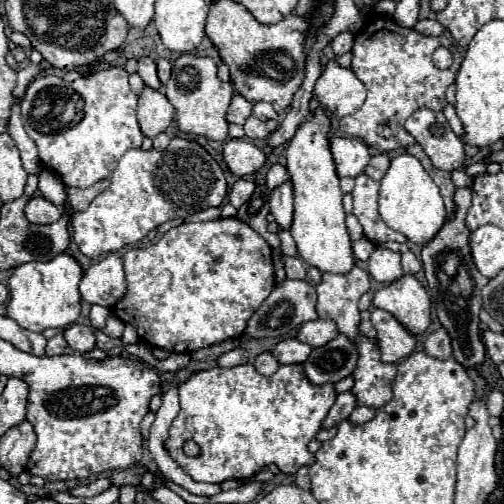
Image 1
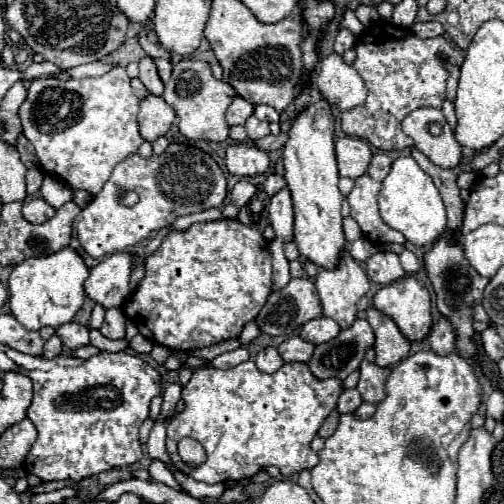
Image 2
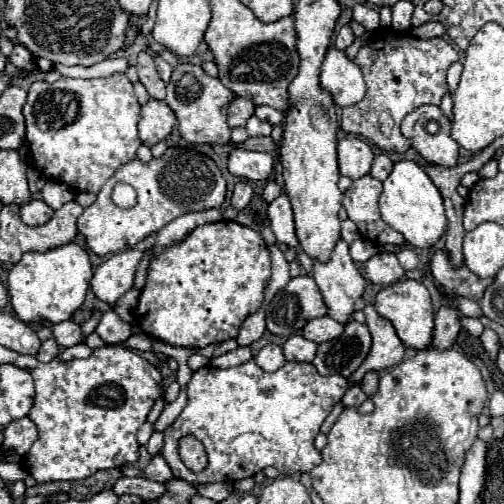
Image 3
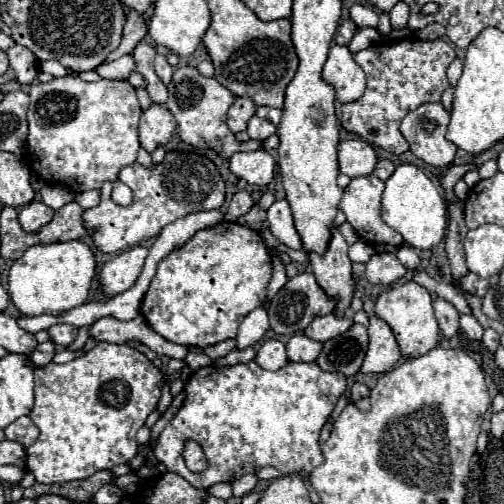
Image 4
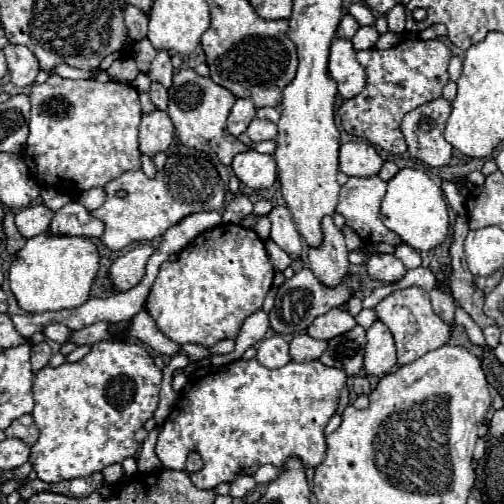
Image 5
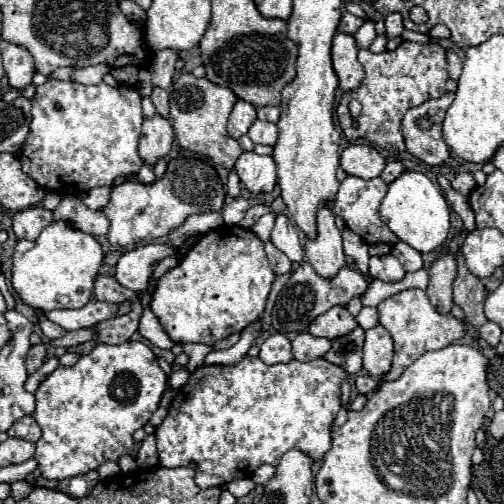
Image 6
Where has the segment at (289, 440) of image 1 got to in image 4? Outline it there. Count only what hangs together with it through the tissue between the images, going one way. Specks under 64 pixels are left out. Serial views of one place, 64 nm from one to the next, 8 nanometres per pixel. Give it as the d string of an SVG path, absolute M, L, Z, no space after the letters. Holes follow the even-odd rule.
M254 360L246 364L236 364L236 366L206 366L196 370L188 384L186 384L186 400L180 412L174 416L174 420L162 430L156 446L154 446L154 456L156 460L164 462L166 468L174 474L180 474L186 478L194 488L210 488L212 484L218 482L234 482L240 476L254 474L256 470L264 466L274 466L280 474L308 474L316 466L324 462L320 444L318 444L318 434L322 426L326 424L330 412L334 410L338 398L346 390L346 376L340 376L340 372L322 372L316 362L288 362L284 368L276 372L262 370ZM186 440L196 440L206 458L208 458L208 468L198 474L190 474L188 468L184 468L182 460L182 450Z

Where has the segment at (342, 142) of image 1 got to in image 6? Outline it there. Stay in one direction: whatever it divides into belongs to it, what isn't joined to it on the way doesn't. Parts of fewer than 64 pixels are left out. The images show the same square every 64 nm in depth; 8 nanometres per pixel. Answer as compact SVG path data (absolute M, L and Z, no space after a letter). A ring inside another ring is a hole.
M350 144L348 148L342 150L340 166L350 176L358 176L358 178L370 180L370 178L380 176L380 172L386 166L386 160L374 146Z

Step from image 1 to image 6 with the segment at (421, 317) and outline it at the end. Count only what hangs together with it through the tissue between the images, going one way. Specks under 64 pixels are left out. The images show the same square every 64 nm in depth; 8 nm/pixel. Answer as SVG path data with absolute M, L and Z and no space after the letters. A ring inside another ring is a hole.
M404 290L398 292L384 302L378 304L380 324L392 334L394 338L394 362L392 370L386 374L386 380L396 380L404 368L408 368L412 362L416 362L426 350L440 350L458 340L464 334L464 322L456 320L452 314L444 316L438 314L436 308L432 308L428 296L424 290Z

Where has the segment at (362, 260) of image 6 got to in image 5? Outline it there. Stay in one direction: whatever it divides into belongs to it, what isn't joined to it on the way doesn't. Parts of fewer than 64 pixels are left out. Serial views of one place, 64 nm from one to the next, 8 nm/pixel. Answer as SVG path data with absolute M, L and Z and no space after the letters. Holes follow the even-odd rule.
M344 226L344 228L342 228L342 234L344 234L344 238L346 238L346 246L348 246L348 250L356 250L356 248L362 246L360 236L356 236L356 232L354 232L350 226Z

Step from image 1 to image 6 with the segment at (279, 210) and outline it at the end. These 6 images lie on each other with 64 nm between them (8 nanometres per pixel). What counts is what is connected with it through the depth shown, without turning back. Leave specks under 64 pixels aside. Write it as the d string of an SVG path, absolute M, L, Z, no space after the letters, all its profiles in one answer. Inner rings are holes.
M278 214L272 228L272 244L284 252L292 262L302 262L304 248L300 242L300 232L286 214Z

